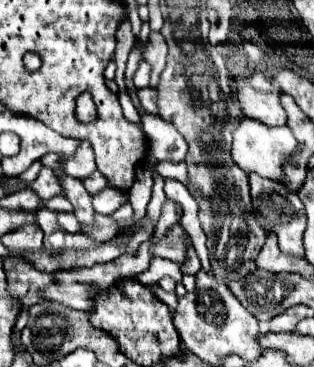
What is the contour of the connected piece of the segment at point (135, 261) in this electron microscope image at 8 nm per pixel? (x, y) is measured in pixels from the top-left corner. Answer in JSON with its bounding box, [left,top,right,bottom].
[40,242,152,310]

